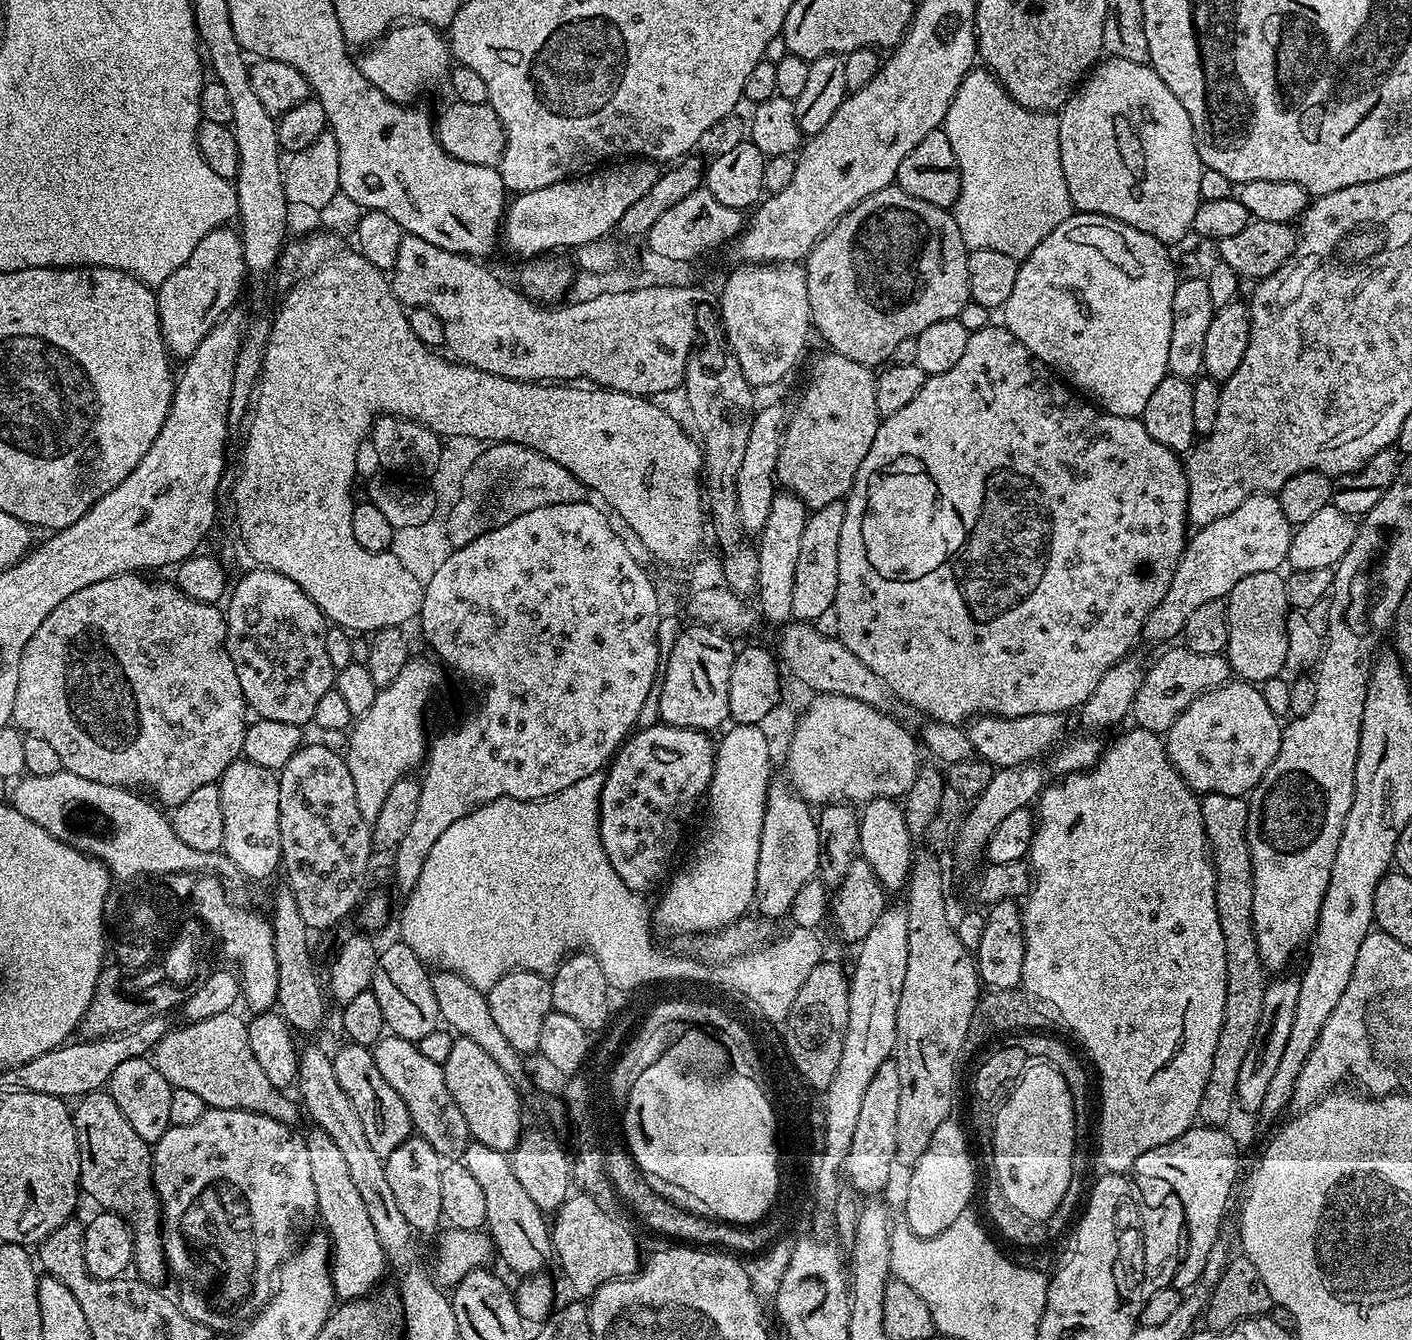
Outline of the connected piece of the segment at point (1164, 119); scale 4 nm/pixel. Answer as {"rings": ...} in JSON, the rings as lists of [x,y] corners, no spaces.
{"rings":[[[1117,56],[1101,59],[1059,109],[1058,119],[1060,161],[1073,209],[1120,220],[1169,246],[1192,232],[1205,167],[1196,149],[1194,126],[1186,106],[1174,98],[1174,90],[1152,67]]]}

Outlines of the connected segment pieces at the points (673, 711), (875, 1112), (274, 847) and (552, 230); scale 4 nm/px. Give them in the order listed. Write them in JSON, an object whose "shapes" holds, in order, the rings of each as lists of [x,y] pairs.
{"shapes":[[[[699,622],[693,623],[691,625],[693,628],[688,628],[676,641],[672,644],[672,649],[667,649],[666,652],[666,663],[662,668],[662,679],[658,684],[658,696],[660,692],[660,716],[659,719],[663,723],[669,724],[671,728],[695,728],[697,732],[703,732],[705,734],[711,733],[711,728],[716,728],[719,726],[723,720],[727,721],[729,719],[728,715],[728,695],[730,694],[730,670],[734,666],[734,658],[736,657],[737,649],[732,648],[732,644],[725,633],[717,630],[712,626],[705,626]]],[[[889,1058],[885,1064],[878,1066],[878,1071],[862,1098],[858,1126],[854,1126],[854,1138],[851,1139],[844,1167],[853,1188],[862,1194],[876,1194],[882,1191],[890,1180],[892,1166],[896,1164],[898,1097],[901,1094],[898,1066],[895,1059]]],[[[241,758],[235,760],[231,766],[229,766],[219,778],[220,786],[220,806],[222,810],[222,842],[224,843],[222,852],[223,855],[228,855],[228,860],[241,872],[244,876],[249,876],[252,880],[264,880],[272,871],[279,869],[281,867],[282,861],[280,859],[280,811],[278,810],[278,786],[280,781],[278,779],[277,773],[270,769],[263,768],[260,765],[255,765],[254,762]]],[[[620,162],[615,166],[604,166],[596,172],[593,176],[588,176],[589,174],[581,175],[579,178],[569,178],[566,180],[559,180],[554,182],[550,186],[542,186],[542,190],[530,190],[529,192],[519,193],[515,197],[516,200],[507,207],[506,215],[502,221],[502,240],[508,243],[508,248],[512,252],[517,252],[518,255],[524,256],[520,258],[536,258],[541,254],[548,254],[544,252],[552,252],[555,248],[580,248],[583,249],[585,246],[591,246],[596,240],[604,240],[607,237],[607,232],[617,227],[620,219],[626,214],[626,210],[630,210],[630,206],[634,206],[638,201],[647,194],[652,187],[656,185],[656,180],[662,175],[661,169],[655,163],[652,162]]]]}

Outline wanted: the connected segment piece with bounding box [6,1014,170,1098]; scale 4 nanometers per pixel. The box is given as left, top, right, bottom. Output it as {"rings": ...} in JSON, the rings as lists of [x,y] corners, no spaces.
{"rings":[[[161,1014],[150,1018],[135,1032],[126,1032],[115,1038],[65,1043],[30,1062],[19,1064],[7,1073],[6,1079],[12,1083],[9,1085],[25,1092],[50,1094],[61,1098],[79,1098],[89,1092],[99,1092],[107,1085],[114,1070],[122,1066],[122,1062],[147,1057],[156,1048],[159,1041],[170,1031],[166,1017],[167,1015]]]}

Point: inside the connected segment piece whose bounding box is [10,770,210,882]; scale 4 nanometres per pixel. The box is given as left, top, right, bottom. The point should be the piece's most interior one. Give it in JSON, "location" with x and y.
{"location":[113,825]}

